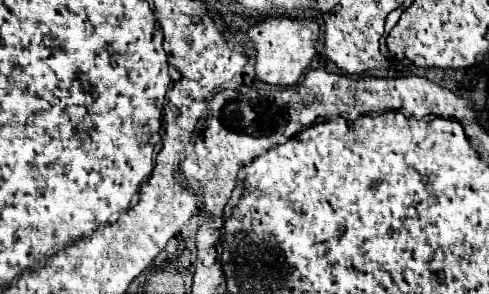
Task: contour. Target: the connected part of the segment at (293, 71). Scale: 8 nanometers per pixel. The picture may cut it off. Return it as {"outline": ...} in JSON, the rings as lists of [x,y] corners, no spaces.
{"outline":[[[268,18],[256,24],[248,34],[256,49],[256,76],[268,84],[294,86],[302,76],[302,70],[310,66],[316,54],[320,26],[312,18]]]}

